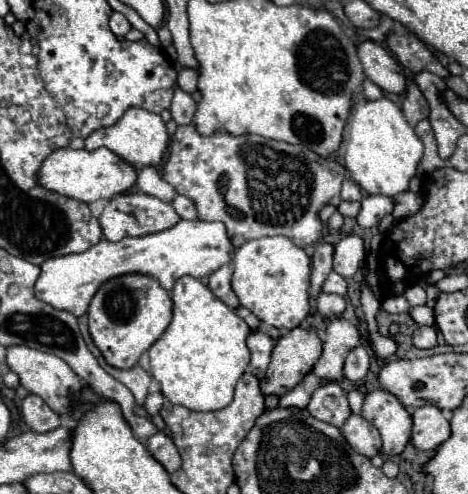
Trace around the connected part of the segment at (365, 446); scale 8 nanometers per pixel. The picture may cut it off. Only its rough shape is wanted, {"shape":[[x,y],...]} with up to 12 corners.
{"shape":[[351,414],[341,428],[357,454],[379,454],[381,438],[363,416]]}

